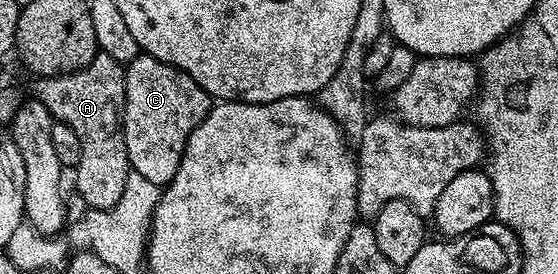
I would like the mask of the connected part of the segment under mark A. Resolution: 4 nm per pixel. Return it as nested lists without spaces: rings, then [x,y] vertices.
[[[96,53],[93,61],[85,65],[85,69],[77,69],[68,75],[48,75],[34,80],[34,98],[45,105],[45,109],[51,114],[56,123],[69,125],[77,137],[81,137],[81,161],[73,168],[75,175],[75,191],[84,200],[86,206],[93,210],[108,210],[121,198],[125,190],[125,181],[131,173],[129,153],[125,149],[123,140],[123,121],[121,108],[125,101],[125,81],[127,73],[124,64],[113,61],[113,57],[102,53]]]

